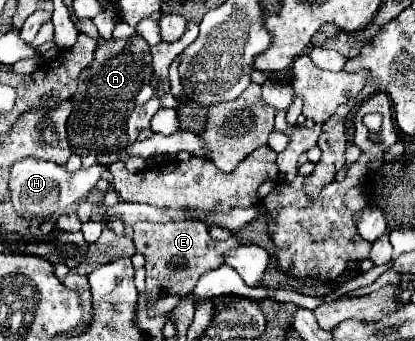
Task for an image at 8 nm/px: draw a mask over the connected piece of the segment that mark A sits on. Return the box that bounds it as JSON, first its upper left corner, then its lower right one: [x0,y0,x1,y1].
[68,34,154,156]

